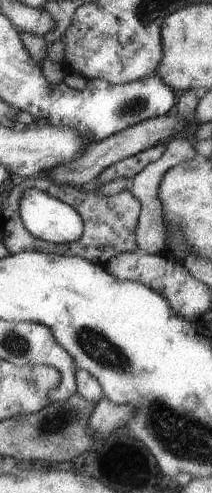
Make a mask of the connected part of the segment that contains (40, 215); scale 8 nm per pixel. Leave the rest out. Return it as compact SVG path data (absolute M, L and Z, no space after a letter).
M35 189L23 195L20 215L27 230L46 241L70 243L83 234L83 218L79 212Z

